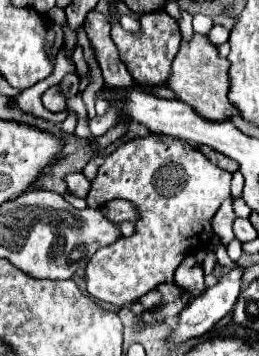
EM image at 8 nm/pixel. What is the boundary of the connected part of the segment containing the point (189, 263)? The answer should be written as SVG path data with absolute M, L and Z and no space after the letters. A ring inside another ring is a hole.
M188 253L182 259L182 263L178 265L178 269L174 273L174 281L176 281L176 285L192 291L192 295L196 295L204 289L204 271L202 271L202 265L196 261L194 253Z

